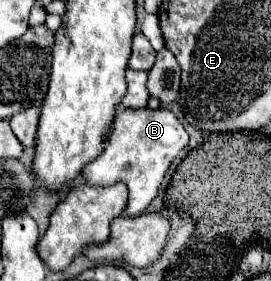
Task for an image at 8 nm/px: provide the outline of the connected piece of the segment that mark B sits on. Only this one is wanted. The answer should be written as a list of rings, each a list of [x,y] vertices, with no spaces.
[[[120,108],[114,114],[110,132],[106,136],[106,144],[108,146],[104,146],[102,154],[94,162],[86,164],[80,174],[86,178],[88,186],[112,186],[116,182],[124,182],[128,186],[128,202],[124,212],[128,216],[138,216],[156,198],[170,162],[188,144],[188,134],[180,120],[168,108]]]

